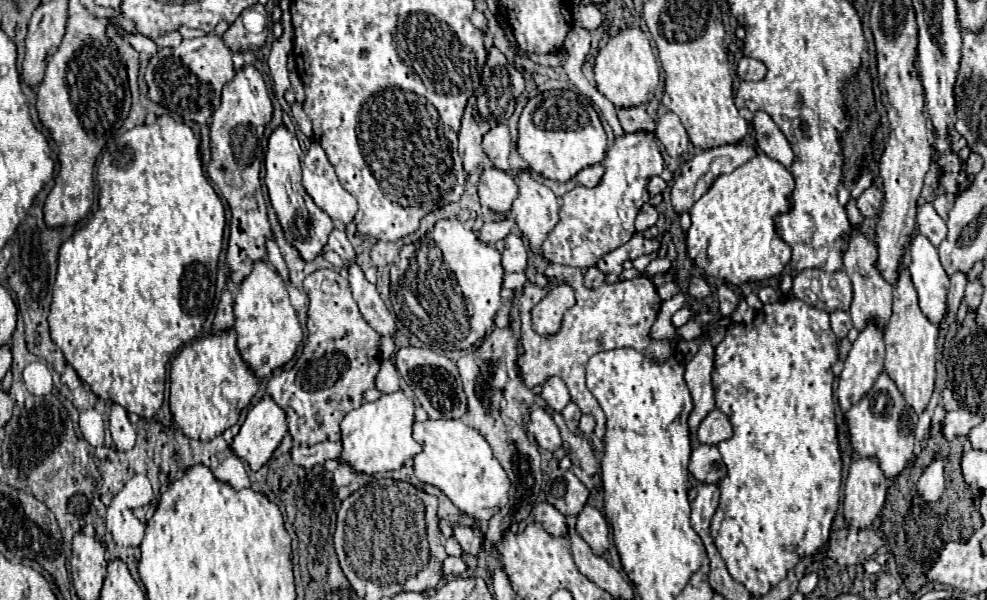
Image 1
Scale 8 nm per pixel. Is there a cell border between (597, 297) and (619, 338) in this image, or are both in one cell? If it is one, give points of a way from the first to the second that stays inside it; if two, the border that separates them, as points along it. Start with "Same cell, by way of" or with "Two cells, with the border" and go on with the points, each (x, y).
Same cell, by way of (603, 300), (624, 325), (623, 338)

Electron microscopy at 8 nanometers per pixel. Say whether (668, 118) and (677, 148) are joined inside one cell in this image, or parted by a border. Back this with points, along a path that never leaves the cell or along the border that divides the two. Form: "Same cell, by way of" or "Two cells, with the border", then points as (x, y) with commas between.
Same cell, by way of (666, 137)

